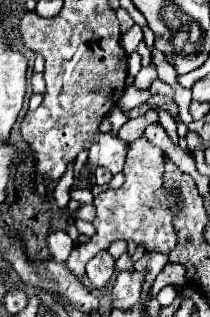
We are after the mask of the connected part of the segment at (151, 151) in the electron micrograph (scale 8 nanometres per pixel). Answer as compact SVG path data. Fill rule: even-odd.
M144 135L136 139L134 143L128 145L128 155L126 155L126 165L124 165L124 175L126 181L120 189L108 189L100 195L94 197L96 205L96 235L90 237L88 243L84 245L74 245L66 265L68 269L82 277L86 263L98 253L108 249L112 241L124 239L124 241L136 241L136 243L146 243L148 251L160 251L168 253L176 245L176 229L172 227L172 215L168 213L170 205L176 203L176 195L168 191L162 185L162 175L164 175L164 159L162 159L162 149L152 145Z

